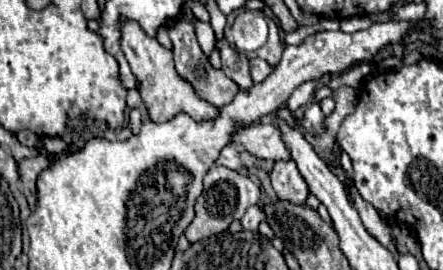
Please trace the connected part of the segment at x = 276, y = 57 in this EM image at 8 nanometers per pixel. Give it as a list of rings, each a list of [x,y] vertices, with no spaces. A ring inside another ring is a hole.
[[[267,18],[267,24],[269,24],[269,38],[267,38],[267,42],[265,42],[259,50],[247,52],[245,56],[247,56],[247,58],[263,58],[265,62],[269,62],[269,64],[275,68],[275,66],[279,64],[279,60],[281,60],[283,44],[281,44],[281,40],[279,40],[277,24],[275,24],[271,18]]]

